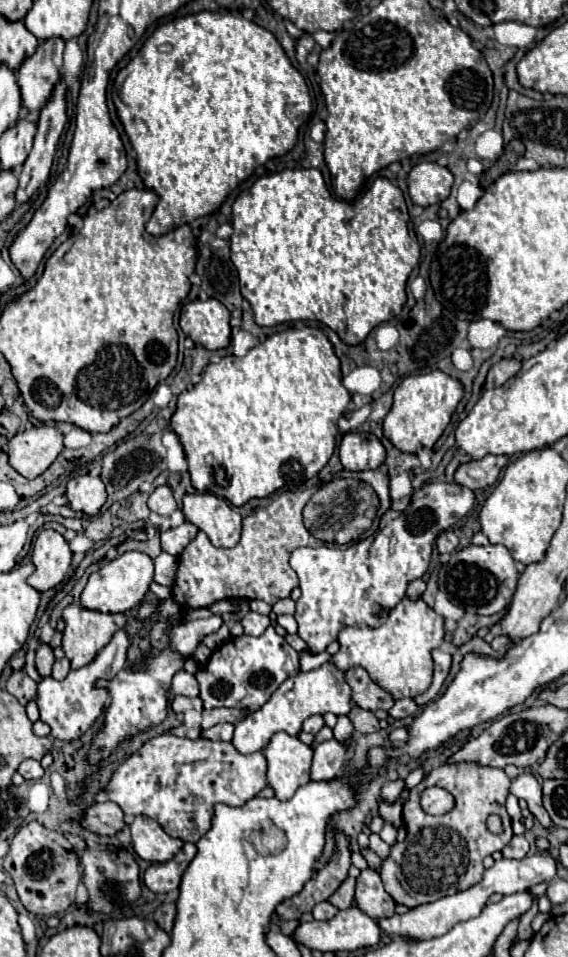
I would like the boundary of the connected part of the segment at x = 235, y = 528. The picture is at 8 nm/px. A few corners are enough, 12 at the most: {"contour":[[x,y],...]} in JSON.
{"contour":[[211,493],[185,495],[183,515],[215,547],[239,543],[243,517]]}

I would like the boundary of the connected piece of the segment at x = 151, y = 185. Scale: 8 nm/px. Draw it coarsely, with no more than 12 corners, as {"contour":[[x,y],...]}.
{"contour":[[195,13],[117,75],[153,237],[285,155],[309,89],[275,35]]}

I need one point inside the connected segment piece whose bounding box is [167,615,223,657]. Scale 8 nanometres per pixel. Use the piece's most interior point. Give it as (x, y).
(184, 638)

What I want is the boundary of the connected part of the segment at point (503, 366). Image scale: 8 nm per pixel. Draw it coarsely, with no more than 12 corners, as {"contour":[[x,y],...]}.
{"contour":[[509,357],[495,363],[485,379],[485,389],[503,385],[521,369]]}

